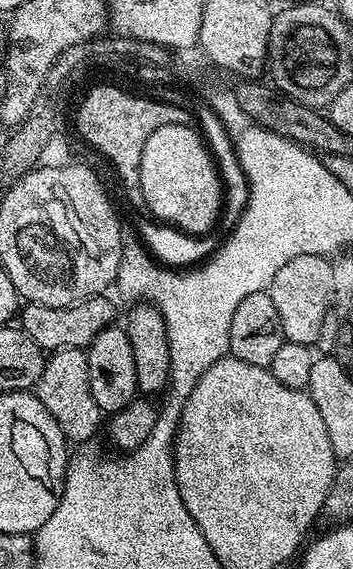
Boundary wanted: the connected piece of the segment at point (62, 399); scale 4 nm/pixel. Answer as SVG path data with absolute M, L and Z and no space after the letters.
M61 348L59 352L49 353L36 385L36 395L38 401L48 410L48 414L52 414L52 418L56 418L60 430L66 435L66 439L71 445L85 445L82 443L95 434L98 423L101 420L103 423L104 414L92 398L86 352L81 348Z

